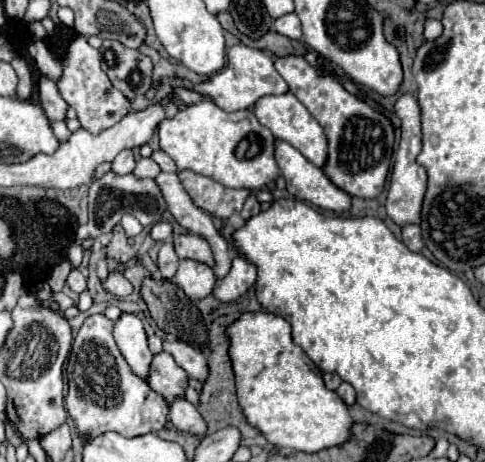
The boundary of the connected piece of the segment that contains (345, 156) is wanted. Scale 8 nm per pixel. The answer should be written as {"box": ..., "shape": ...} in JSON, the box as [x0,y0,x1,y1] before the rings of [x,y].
{"box":[275,55,395,197],"shape":[[[299,55],[277,57],[275,69],[287,81],[291,93],[309,109],[309,113],[325,129],[329,151],[327,161],[323,165],[323,173],[329,177],[329,181],[355,197],[379,197],[383,193],[393,155],[395,133],[391,121],[365,101],[345,91],[341,81],[333,75],[333,65],[323,55],[317,57],[317,65],[309,65]]]}

